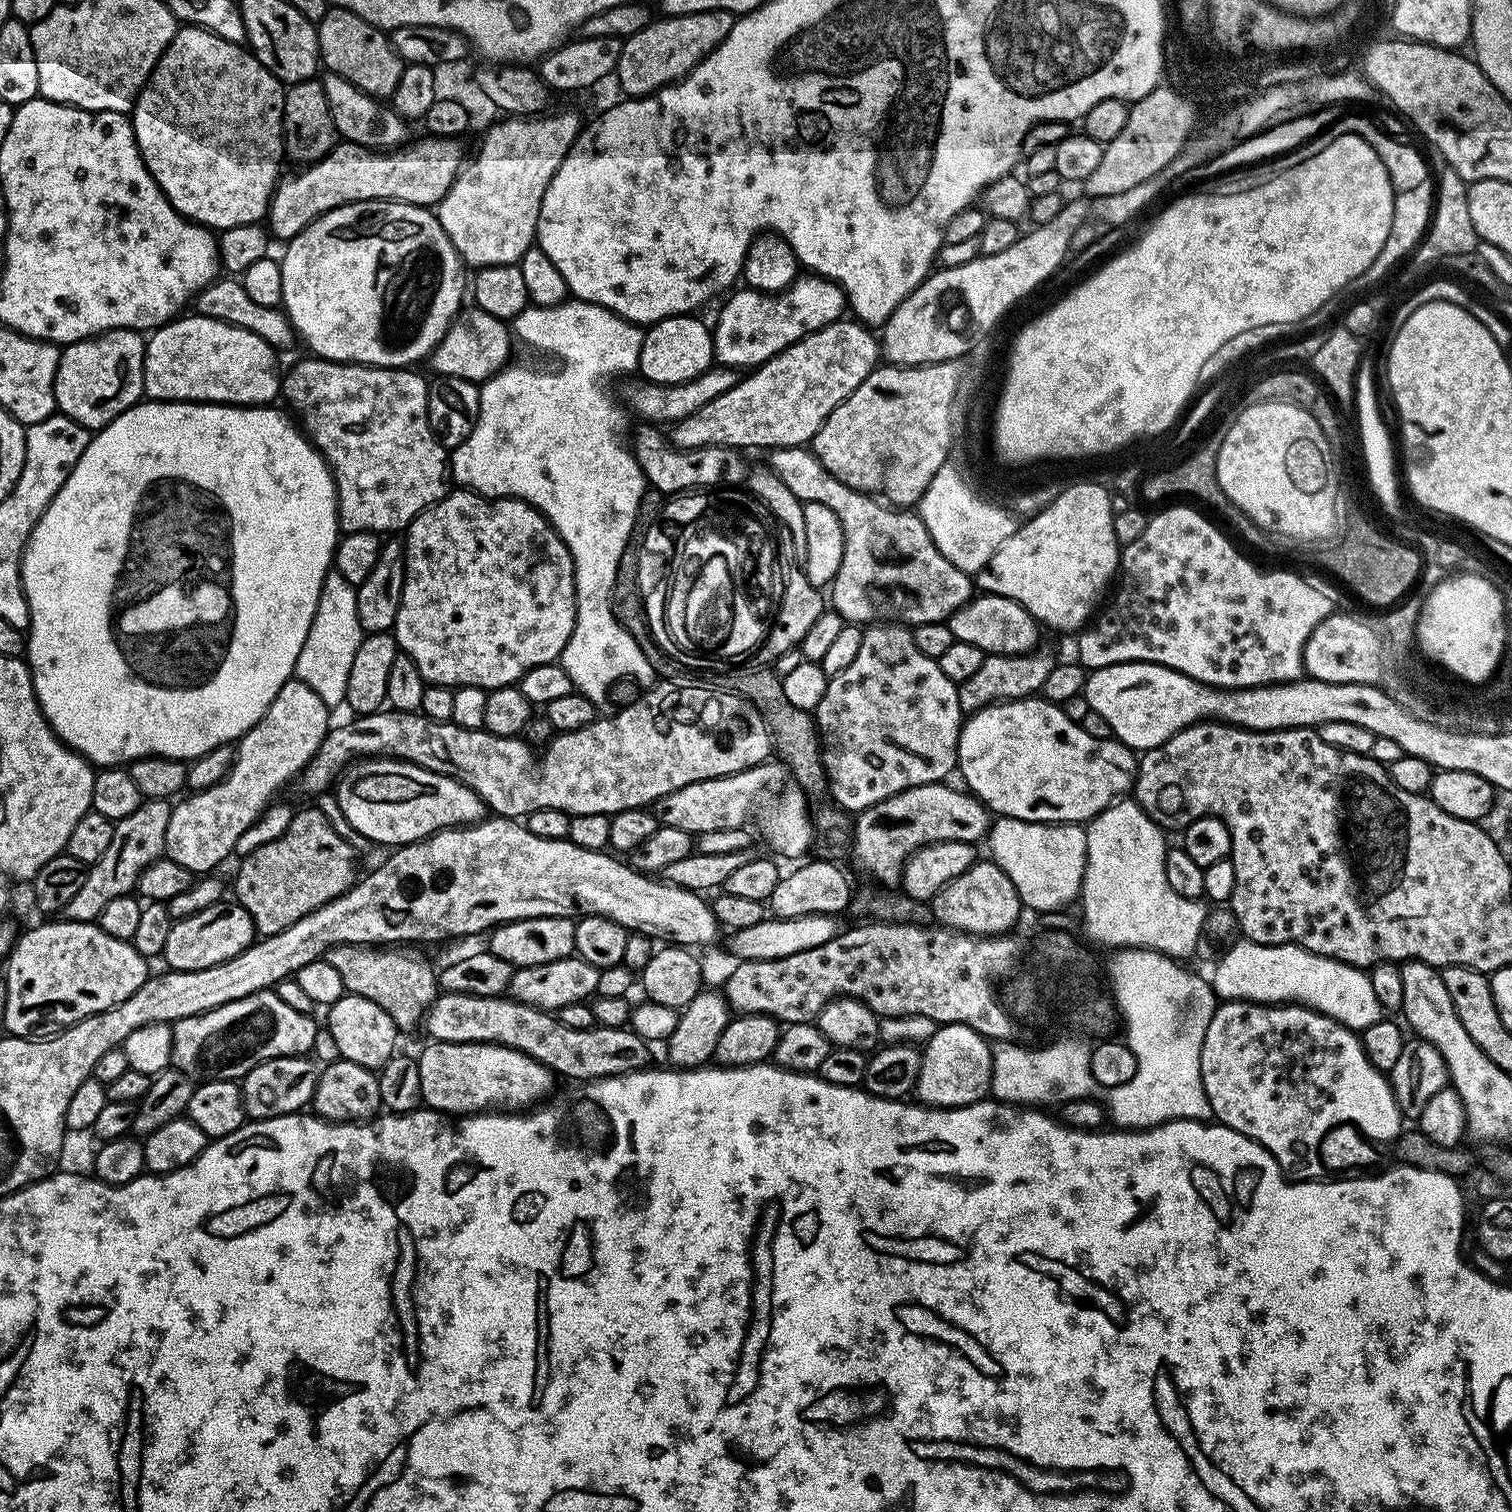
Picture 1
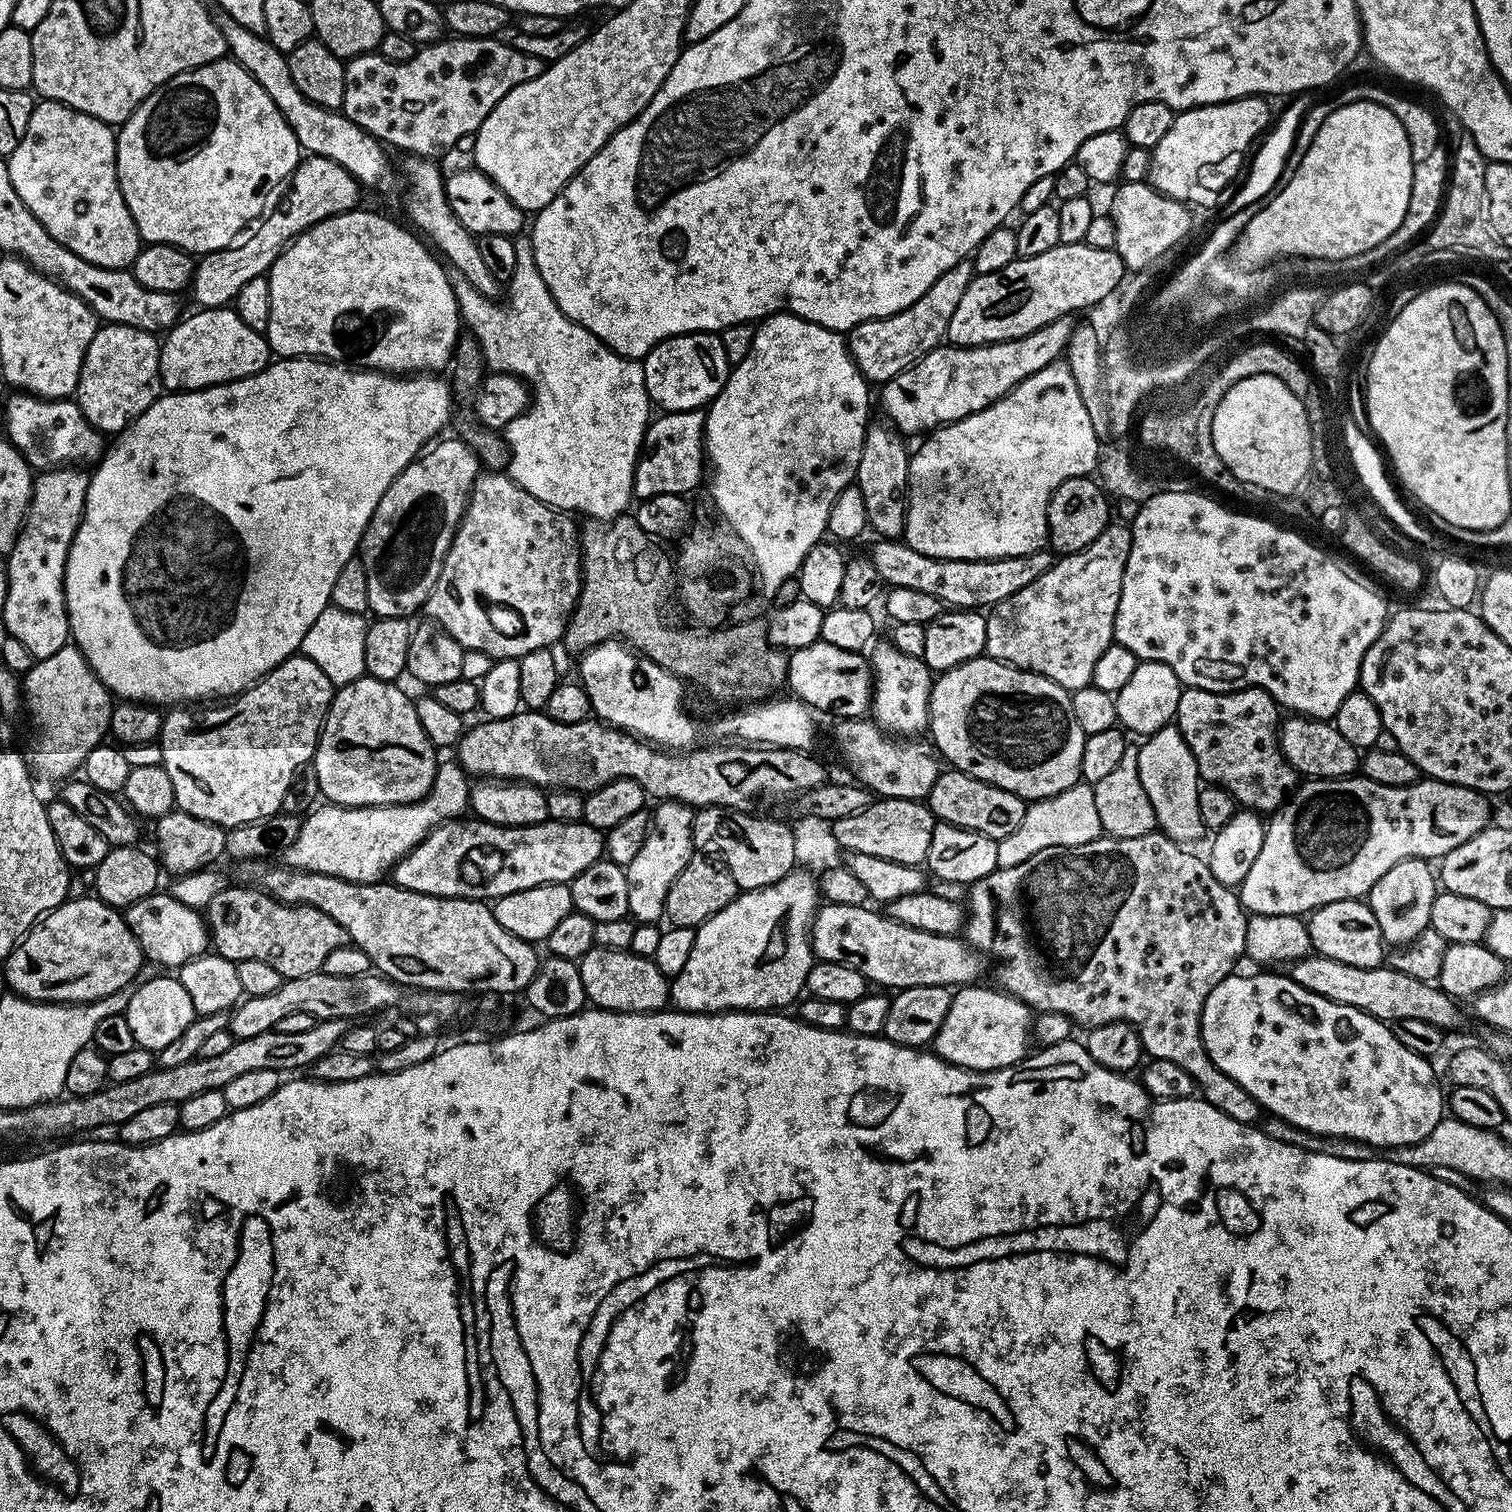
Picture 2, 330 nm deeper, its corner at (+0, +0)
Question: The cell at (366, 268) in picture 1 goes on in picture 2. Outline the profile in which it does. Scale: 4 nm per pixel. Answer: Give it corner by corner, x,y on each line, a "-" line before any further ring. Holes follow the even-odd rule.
360,211
343,212
318,222
313,228
307,228
280,253
272,267
268,269
266,275
270,282
270,326
266,335
269,349
280,358
319,358
361,370
389,374
436,374
441,371
439,368
447,369
456,350
456,341
462,335
462,321
460,301
454,298
454,290
450,290
448,275
444,273
444,264
415,231
407,227
404,229
388,216

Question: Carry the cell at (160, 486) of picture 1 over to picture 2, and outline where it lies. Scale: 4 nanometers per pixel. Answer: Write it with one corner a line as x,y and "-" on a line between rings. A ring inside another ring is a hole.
280,358
269,363
268,367
262,369
258,374
247,376
241,380
231,380
229,384
216,384
213,388
200,388
196,392
174,392
161,395
160,399
152,403
138,419
132,421
123,432
119,433
113,439
116,441
113,444
111,441
110,447
95,465
96,473
94,471
91,473
86,490
84,517
81,518
78,530
74,534
74,542
70,546
70,554
66,558
66,574
64,575
64,593
66,594
71,643
79,648
88,665
94,670
96,677
106,685
113,697
119,698
121,701
135,700
153,706
165,706
164,704
180,706
185,702
212,702
217,698
231,698
239,696
241,692
252,687
267,672
273,672
283,660
297,655
300,652
302,638
306,638
306,630
310,630
310,626
314,626
315,620
318,619
318,614
322,614
322,610
330,607
334,582
338,579
338,573
342,570
342,566
346,566
346,562
350,562
357,555
364,532
368,529
370,518
374,514
378,502
382,502
382,494
386,494
386,490
392,485
394,478
398,474
402,474
402,470
406,470
406,466
421,455
425,445
441,435
439,432
443,430
444,423
447,422
448,415
452,412
454,392
449,381
447,379
439,380
440,378
436,374
412,374
405,378
400,374
361,370
319,358

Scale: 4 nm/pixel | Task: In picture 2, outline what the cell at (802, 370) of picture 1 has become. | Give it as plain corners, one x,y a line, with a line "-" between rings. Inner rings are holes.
971,259
958,262
953,268
946,270
946,274
942,274
942,278
938,278
938,282
934,282
934,286
930,286
930,290
926,290
926,294
922,294
922,298
918,298
914,306
893,316
867,320
851,329
847,333
846,343
852,360
860,367
864,379
873,385
883,386
899,372
905,372
918,363
927,352
941,347
943,340
940,339
949,335
954,309
962,294
966,294
966,286
970,286
973,275

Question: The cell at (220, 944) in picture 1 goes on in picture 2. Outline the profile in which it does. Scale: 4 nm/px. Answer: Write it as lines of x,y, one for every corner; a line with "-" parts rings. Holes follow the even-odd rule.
157,890
123,909
122,915
130,934
144,951
145,961
165,964
165,969
179,970
186,962
205,955
210,948
210,933
205,917
197,909
178,902
167,891

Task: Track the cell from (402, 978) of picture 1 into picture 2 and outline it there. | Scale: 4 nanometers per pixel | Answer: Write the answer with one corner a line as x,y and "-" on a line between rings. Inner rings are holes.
225,886
206,906
206,923
215,955
227,960
258,958
274,966
283,979
321,971
332,951
349,947
346,930
309,904
284,904
270,893
253,888

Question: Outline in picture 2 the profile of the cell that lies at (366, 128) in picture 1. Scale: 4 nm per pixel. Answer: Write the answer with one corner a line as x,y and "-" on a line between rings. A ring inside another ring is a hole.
409,155
405,160
408,160
404,164
404,172
408,175
408,193
404,196
404,208
412,219
411,227
417,233
427,237
435,251
447,263
458,266
458,270
462,270
462,274
470,278
470,282
476,287
481,298
499,301
502,296
501,281
496,280
482,263
482,257
478,255
476,245
477,237
468,232
466,226
458,222
454,210
450,210
450,202
446,198
444,189
446,176
445,173
440,173
440,168
436,165
439,163
432,158
413,155

